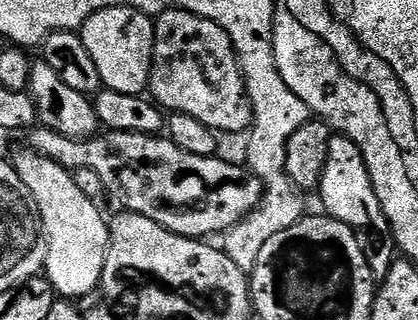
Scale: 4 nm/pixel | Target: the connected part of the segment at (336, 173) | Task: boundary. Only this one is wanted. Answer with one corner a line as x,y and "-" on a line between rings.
332,136
329,140
328,159
325,160
317,194
323,197
323,206
327,209
324,211
330,217
337,219
359,235
363,251
369,260
369,268
376,279
382,280
392,264
397,261
395,234
381,208
381,200
377,200
377,192
373,188
373,180
365,164
365,156
361,156
361,148
357,148
353,140
342,136

